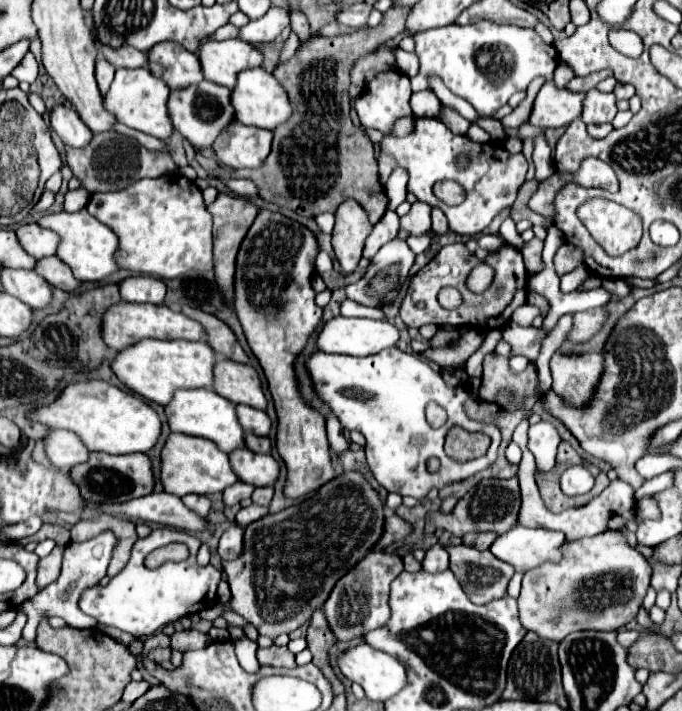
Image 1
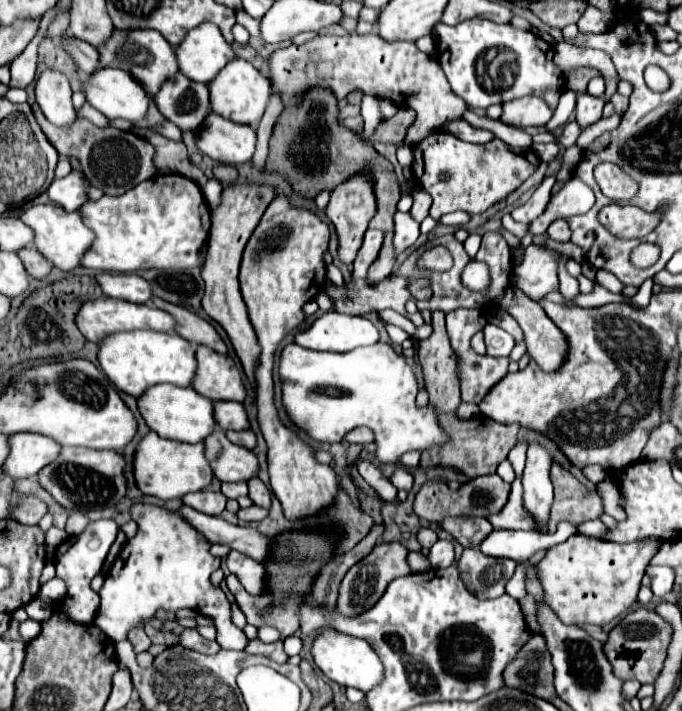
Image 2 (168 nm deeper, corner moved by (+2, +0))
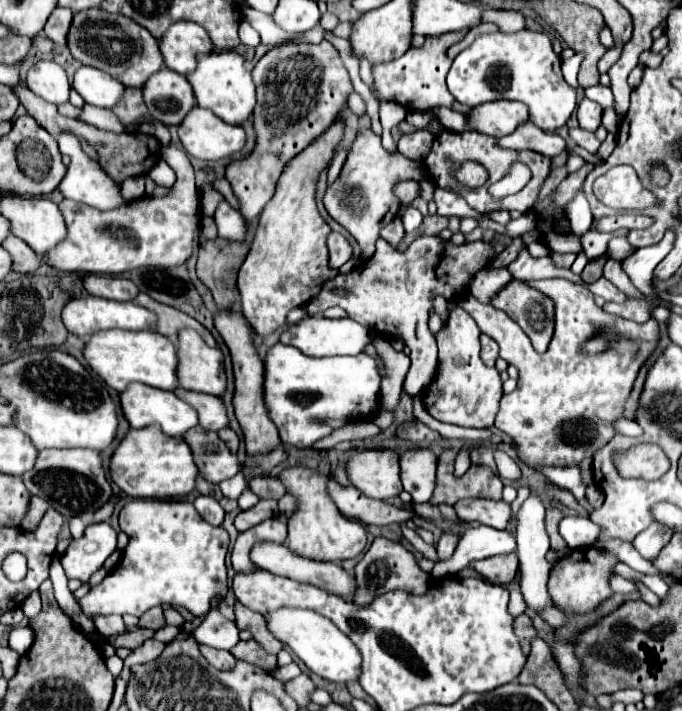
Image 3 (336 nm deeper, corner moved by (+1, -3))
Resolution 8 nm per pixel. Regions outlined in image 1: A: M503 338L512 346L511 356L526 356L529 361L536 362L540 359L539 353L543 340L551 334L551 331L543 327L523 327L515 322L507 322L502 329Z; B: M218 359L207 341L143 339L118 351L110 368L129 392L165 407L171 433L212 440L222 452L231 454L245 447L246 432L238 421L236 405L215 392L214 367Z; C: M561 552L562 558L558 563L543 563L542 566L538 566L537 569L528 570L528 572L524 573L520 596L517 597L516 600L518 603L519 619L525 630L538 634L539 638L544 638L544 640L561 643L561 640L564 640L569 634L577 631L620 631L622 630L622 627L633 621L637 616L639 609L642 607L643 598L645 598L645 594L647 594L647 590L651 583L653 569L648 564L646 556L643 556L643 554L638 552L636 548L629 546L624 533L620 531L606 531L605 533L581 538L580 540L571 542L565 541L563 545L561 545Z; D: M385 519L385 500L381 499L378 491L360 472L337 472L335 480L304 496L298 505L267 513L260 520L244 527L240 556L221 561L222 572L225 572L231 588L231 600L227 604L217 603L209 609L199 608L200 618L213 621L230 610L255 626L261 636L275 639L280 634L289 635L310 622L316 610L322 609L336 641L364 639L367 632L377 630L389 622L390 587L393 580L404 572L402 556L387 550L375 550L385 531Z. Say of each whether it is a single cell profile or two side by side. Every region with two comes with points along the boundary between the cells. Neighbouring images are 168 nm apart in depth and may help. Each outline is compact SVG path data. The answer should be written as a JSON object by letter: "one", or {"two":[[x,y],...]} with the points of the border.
{"A":"one","B":{"two":[[213,389],[207,387],[181,388],[172,396],[166,406]]},"C":"one","D":{"two":[[374,550],[358,562],[332,588],[322,608]]}}

